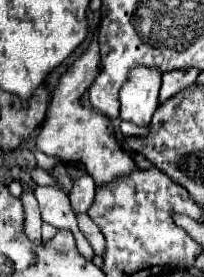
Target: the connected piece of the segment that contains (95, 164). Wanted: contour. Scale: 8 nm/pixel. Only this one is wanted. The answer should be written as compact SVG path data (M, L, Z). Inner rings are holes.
M99 25L93 31L93 41L89 43L89 47L59 77L59 81L55 85L55 91L53 91L51 105L47 109L45 123L41 127L41 133L39 133L37 141L35 141L35 145L45 155L57 157L63 163L81 163L81 165L85 165L85 169L95 179L95 183L103 185L103 183L109 183L109 181L113 181L113 179L117 179L117 177L121 177L125 173L131 173L137 167L135 167L131 155L125 153L119 147L119 143L115 139L113 123L107 117L103 117L101 113L91 111L91 109L87 109L87 107L83 107L79 103L79 99L91 87L91 83L95 81L95 77L99 75L99 69L101 69L101 53L99 53L97 35L99 35Z

